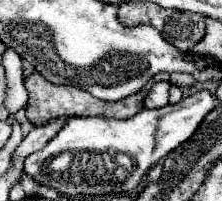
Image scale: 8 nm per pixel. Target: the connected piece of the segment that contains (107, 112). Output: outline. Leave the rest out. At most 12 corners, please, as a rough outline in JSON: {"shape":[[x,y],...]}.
{"shape":[[41,73],[25,79],[27,117],[45,125],[57,117],[127,119],[143,109],[149,87],[105,103],[73,85],[53,85]]}

